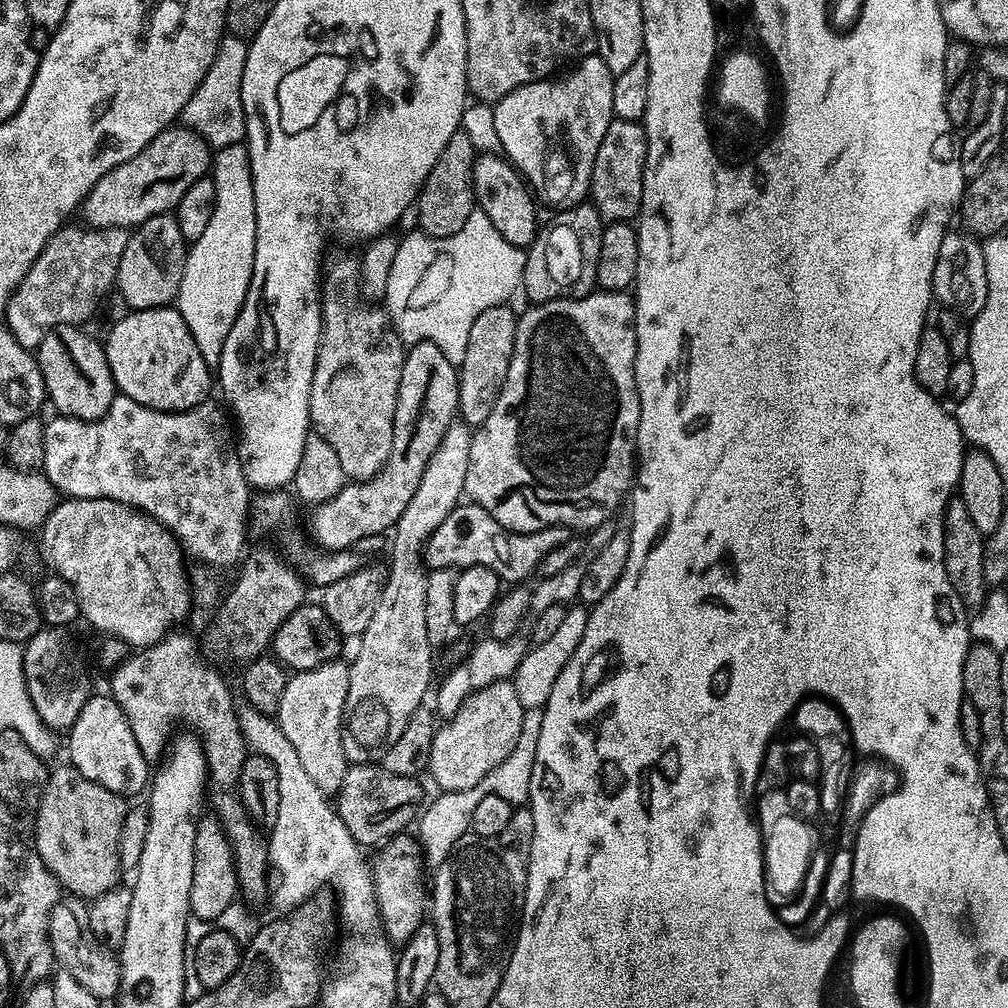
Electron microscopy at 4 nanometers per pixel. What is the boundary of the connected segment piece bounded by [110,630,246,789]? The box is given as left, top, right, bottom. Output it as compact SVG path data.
M169 631L168 635L163 636L157 644L133 651L113 667L110 672L112 674L110 694L118 702L122 714L126 714L126 722L130 722L130 731L138 741L138 750L142 750L142 754L149 762L159 761L165 755L170 737L173 735L172 720L181 720L182 723L189 724L193 728L189 729L195 733L203 747L211 783L213 785L216 783L220 788L235 789L246 755L244 735L236 717L238 704L232 701L223 678L210 665L200 661L200 656L196 653L195 638L180 631Z

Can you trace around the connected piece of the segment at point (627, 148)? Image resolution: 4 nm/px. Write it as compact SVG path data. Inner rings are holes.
M609 119L606 138L600 140L598 154L592 157L590 189L591 203L606 222L628 222L639 213L647 153L648 139L641 121Z

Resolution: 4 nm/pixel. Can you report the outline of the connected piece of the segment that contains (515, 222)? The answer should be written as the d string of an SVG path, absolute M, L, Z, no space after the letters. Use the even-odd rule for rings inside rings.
M477 155L476 164L472 168L472 189L476 191L476 204L479 211L494 222L494 230L506 238L514 246L527 250L536 241L538 223L536 224L537 201L527 183L519 172L508 163L503 155Z

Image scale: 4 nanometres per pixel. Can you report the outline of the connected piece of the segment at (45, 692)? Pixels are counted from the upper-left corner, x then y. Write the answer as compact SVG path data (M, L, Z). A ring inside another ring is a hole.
M44 626L23 645L24 681L28 693L44 725L53 730L71 728L92 695L84 656L70 632L67 627Z

